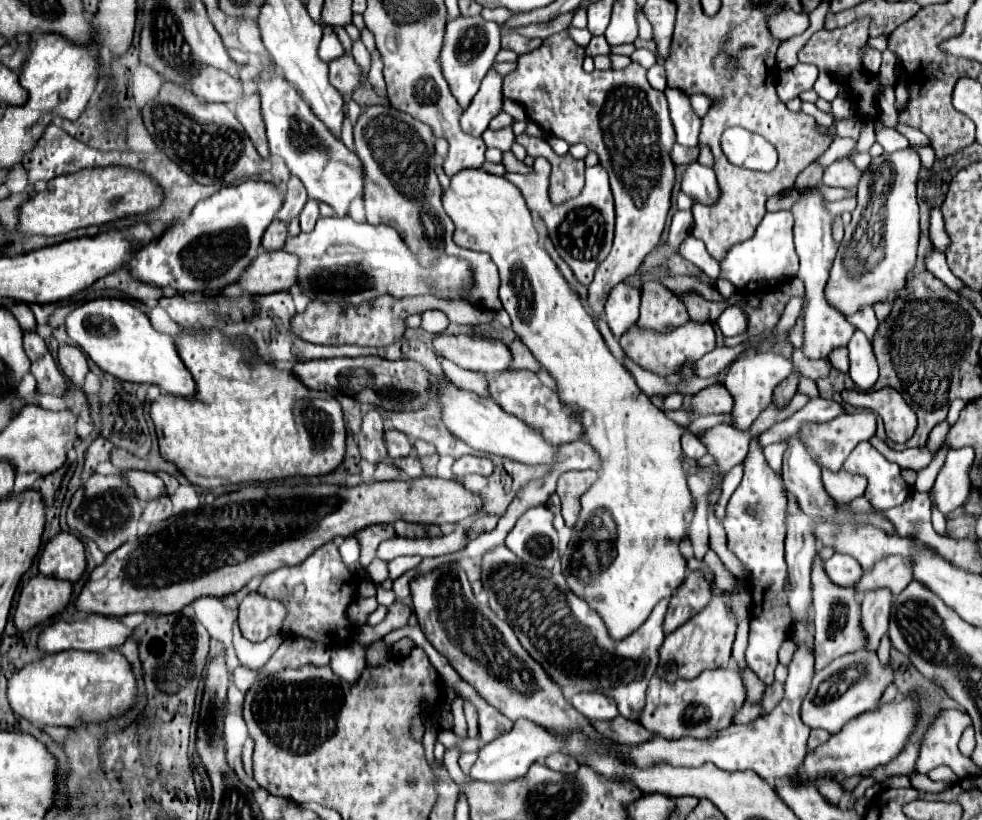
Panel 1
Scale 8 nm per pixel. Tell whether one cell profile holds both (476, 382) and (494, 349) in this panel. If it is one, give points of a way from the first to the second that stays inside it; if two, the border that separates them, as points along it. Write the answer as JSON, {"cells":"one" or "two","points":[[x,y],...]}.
{"cells":"two","points":[[440,357],[444,357],[452,361],[454,364],[457,364],[460,368],[463,368],[464,370],[480,372],[482,374],[487,375],[489,378]]}

